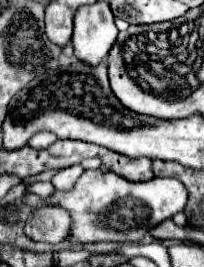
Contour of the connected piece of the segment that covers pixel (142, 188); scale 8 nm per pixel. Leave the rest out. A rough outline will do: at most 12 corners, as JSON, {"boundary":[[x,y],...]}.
{"boundary":[[86,170],[62,204],[72,242],[138,242],[182,212],[180,180]]}

